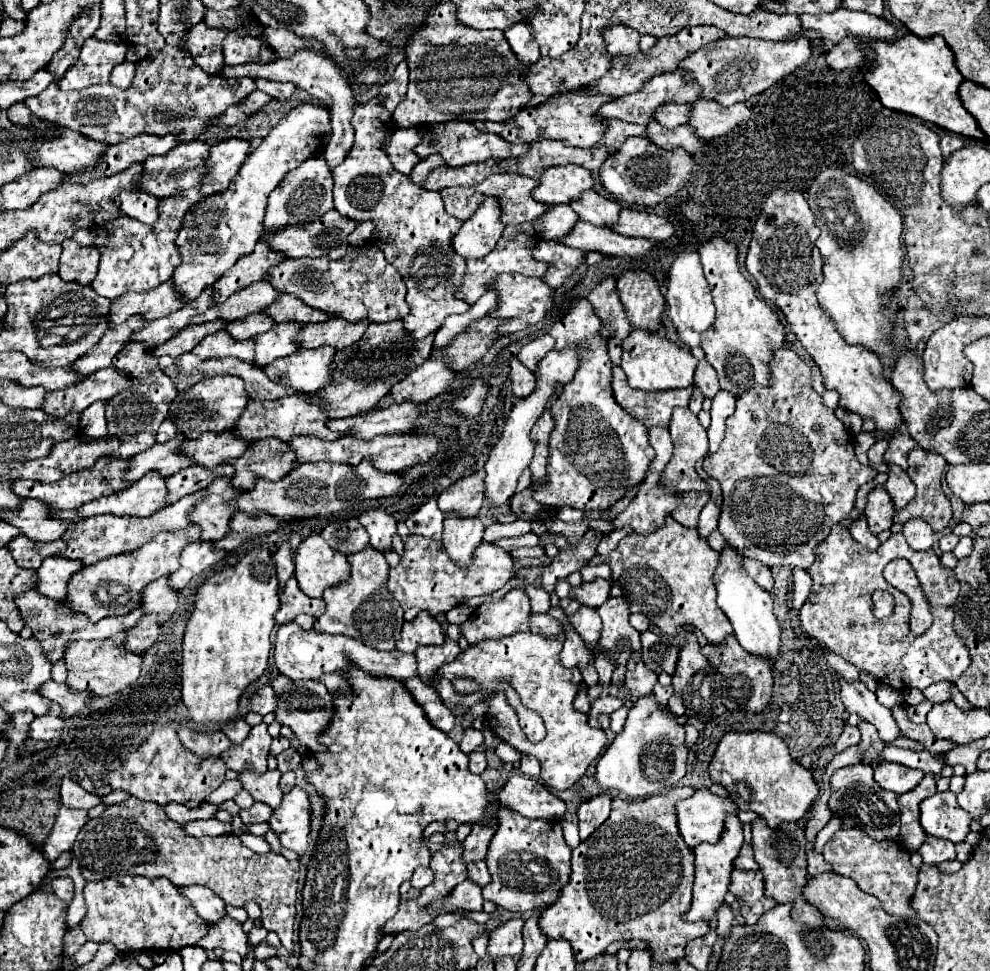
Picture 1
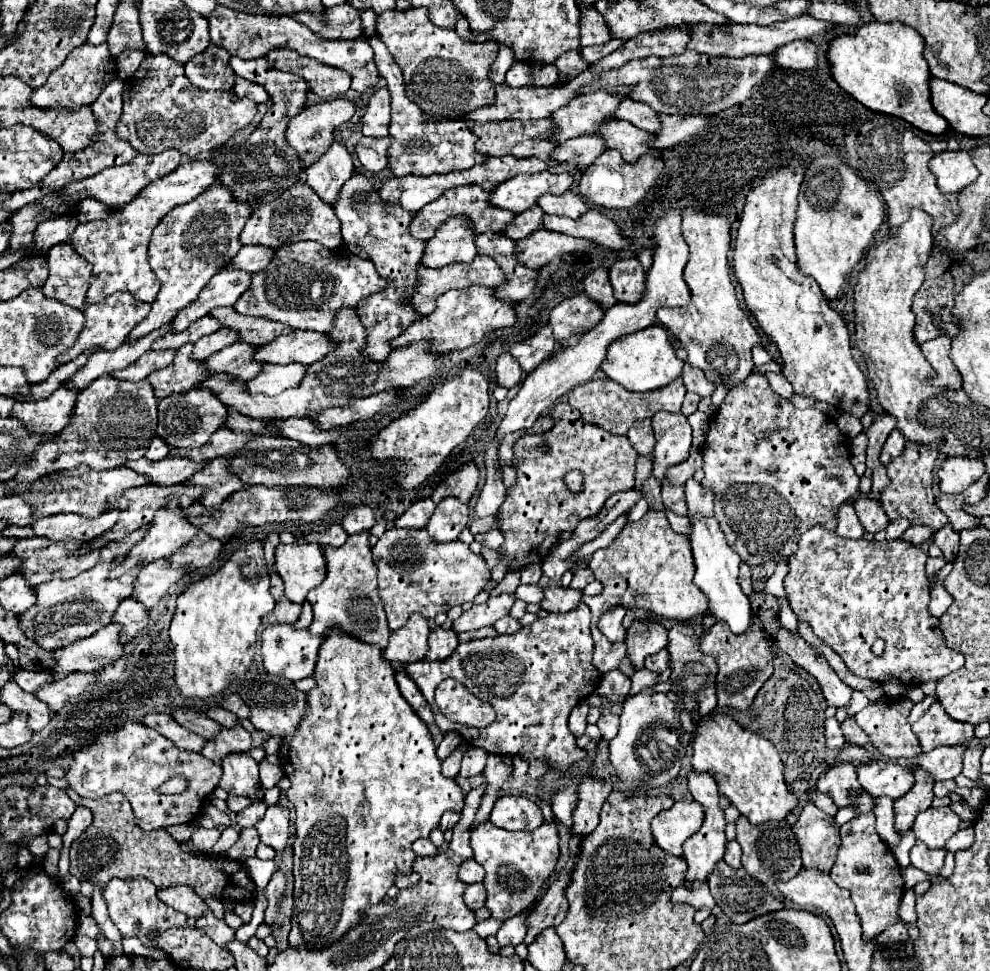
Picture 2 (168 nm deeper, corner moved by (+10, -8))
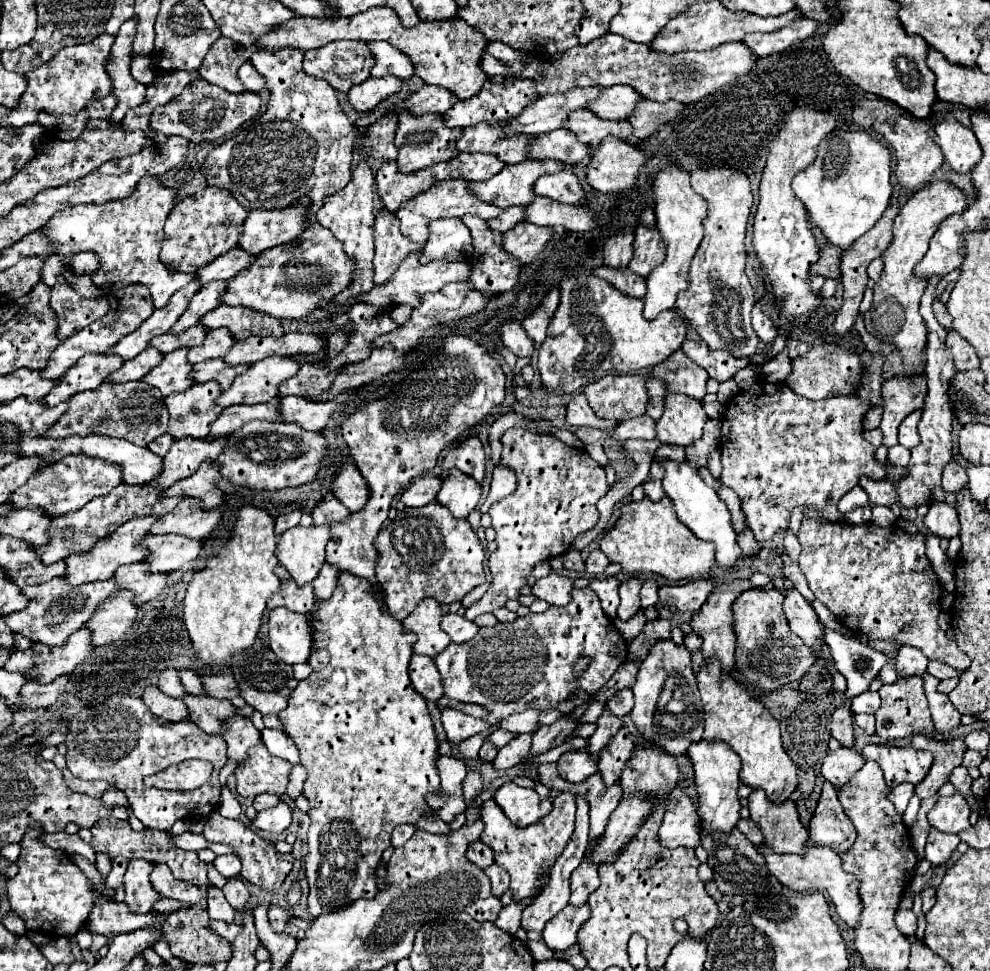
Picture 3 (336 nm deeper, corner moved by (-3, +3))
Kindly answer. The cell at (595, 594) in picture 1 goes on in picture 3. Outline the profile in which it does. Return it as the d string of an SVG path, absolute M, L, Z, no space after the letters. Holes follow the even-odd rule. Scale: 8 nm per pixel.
M549 573L547 577L537 579L533 585L533 595L547 601L549 605L567 605L573 599L571 591L573 591L573 581L557 573Z

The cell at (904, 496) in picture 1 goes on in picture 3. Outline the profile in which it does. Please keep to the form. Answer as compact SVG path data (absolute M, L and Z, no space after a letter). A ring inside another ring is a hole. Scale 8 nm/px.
M907 377L887 379L881 389L883 397L883 417L879 429L883 431L883 445L897 445L897 427L899 423L913 411L923 407L923 399L927 393L925 377L919 381L907 381Z

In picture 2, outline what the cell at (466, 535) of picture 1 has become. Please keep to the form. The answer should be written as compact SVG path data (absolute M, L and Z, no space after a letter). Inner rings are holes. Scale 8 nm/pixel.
M448 496L446 500L442 500L442 504L436 506L426 530L430 532L430 538L434 538L436 542L452 542L458 538L462 528L466 528L466 524L468 506Z

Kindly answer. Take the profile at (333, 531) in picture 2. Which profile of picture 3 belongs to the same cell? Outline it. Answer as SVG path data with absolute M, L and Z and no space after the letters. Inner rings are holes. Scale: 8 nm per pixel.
M327 495L323 503L319 503L313 511L313 525L329 525L331 521L343 521L349 515L351 513L341 505L341 501L337 501L333 495Z

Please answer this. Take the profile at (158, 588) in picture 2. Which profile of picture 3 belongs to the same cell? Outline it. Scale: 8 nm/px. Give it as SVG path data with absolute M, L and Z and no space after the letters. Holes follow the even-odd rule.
M147 561L123 565L123 569L115 571L115 579L123 589L131 589L135 593L135 601L147 603L155 599L167 583L169 573L151 573Z

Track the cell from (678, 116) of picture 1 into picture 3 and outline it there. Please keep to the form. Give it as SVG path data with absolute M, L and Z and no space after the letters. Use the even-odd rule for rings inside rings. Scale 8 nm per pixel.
M615 85L615 87L603 89L603 97L599 97L595 105L587 105L587 109L591 109L597 117L619 121L619 119L631 117L635 111L635 105L643 99L645 97L641 97L635 89L627 85Z

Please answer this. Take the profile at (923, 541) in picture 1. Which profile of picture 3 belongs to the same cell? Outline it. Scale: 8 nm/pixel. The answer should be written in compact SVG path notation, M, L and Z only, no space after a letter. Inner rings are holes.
M947 503L931 505L929 513L923 517L923 523L925 523L925 527L933 535L949 537L949 539L959 535L959 517L957 517L957 511L951 505L947 505Z

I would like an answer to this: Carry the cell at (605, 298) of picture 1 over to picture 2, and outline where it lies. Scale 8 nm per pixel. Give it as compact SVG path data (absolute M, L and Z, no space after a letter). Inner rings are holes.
M596 268L592 270L586 278L584 278L584 288L586 294L590 298L594 298L600 306L610 308L614 306L614 290L610 288L610 280L608 280L608 268Z

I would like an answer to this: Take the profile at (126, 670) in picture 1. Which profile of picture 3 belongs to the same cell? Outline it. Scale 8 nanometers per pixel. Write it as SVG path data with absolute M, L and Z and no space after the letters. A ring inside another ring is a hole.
M63 675L49 685L41 685L39 681L27 681L27 685L23 687L23 693L21 693L23 707L39 709L39 707L53 705L57 701L57 697L63 693L67 681L69 681L69 675Z

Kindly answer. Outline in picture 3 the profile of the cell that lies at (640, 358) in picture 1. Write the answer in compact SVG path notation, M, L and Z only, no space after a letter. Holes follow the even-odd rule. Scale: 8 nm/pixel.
M591 273L565 277L561 281L561 305L551 319L547 339L539 349L539 373L543 385L553 393L573 393L589 385L591 375L599 379L607 373L633 373L641 369L651 369L669 359L677 349L681 349L681 343L685 341L683 317L675 309L669 309L659 313L659 317L655 317L653 321L647 321L643 319L642 311L642 299L627 299L627 295L615 291L603 279L595 279Z

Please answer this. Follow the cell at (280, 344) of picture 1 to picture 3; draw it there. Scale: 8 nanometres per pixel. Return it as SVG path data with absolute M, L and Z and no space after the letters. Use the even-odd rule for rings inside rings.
M207 359L193 365L193 379L197 383L217 381L223 391L227 391L237 375L247 371L251 365L229 365L225 359Z

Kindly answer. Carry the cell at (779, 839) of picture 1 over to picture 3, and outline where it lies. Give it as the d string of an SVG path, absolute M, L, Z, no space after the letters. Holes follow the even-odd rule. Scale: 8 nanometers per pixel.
M755 789L749 795L751 821L763 831L763 843L775 853L805 853L807 829L801 825L795 801L775 805L767 801L767 795Z

